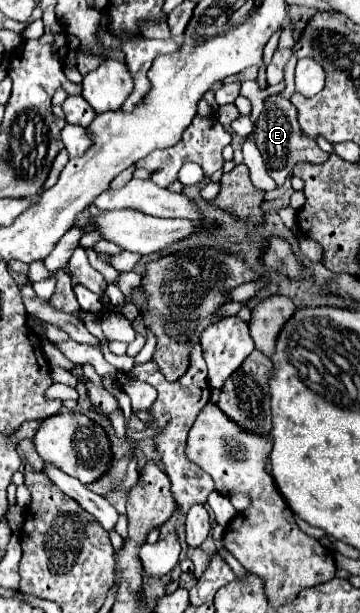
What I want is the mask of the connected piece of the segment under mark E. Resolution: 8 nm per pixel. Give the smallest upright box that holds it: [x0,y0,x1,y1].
[254,94,328,184]

